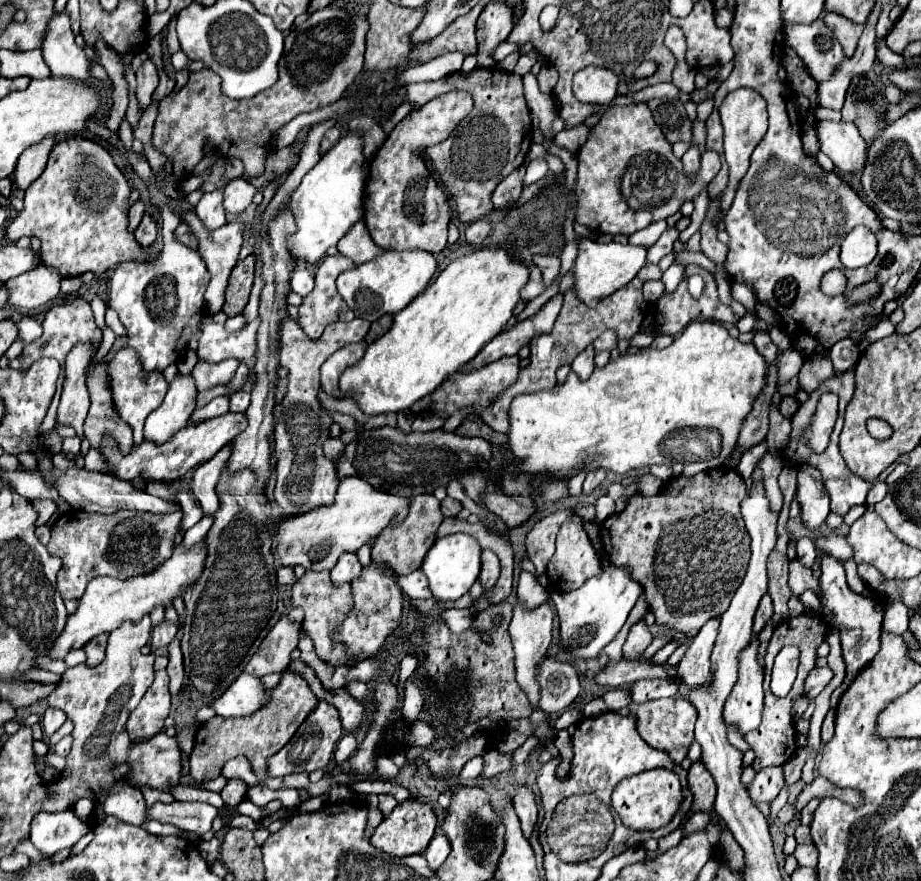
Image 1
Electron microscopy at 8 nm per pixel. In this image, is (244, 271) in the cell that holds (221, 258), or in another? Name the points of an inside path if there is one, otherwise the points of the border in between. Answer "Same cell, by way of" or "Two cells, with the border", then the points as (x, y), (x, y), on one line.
Two cells, with the border (222, 313), (222, 307), (226, 302), (226, 289), (228, 287), (230, 275), (232, 274), (232, 271), (234, 270), (237, 261)

